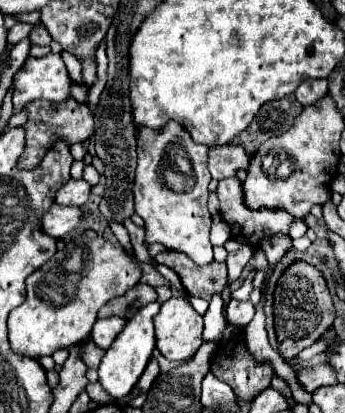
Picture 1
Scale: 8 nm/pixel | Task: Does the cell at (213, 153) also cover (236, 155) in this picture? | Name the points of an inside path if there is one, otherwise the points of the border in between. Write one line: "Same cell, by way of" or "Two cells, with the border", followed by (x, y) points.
Same cell, by way of (224, 153)

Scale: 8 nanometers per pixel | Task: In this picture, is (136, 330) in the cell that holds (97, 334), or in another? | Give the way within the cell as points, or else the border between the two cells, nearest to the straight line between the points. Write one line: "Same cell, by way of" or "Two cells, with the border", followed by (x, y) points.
Two cells, with the border (105, 351), (110, 348), (114, 340), (123, 332), (129, 319)

